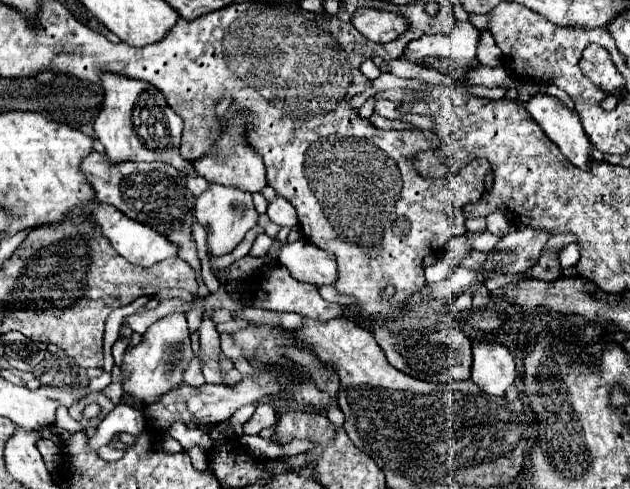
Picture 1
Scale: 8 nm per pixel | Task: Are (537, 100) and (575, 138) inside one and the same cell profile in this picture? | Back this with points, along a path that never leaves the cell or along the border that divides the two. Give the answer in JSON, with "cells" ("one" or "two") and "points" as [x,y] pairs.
{"cells":"one","points":[[550,108]]}

